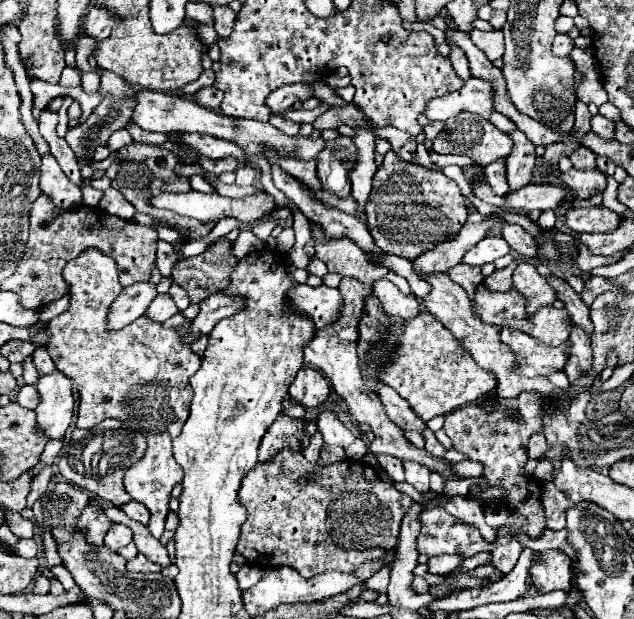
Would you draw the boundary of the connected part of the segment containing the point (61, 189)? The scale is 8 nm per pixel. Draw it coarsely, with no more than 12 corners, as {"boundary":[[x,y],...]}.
{"boundary":[[55,157],[41,161],[41,193],[55,213],[79,205],[81,189],[67,179]]}

